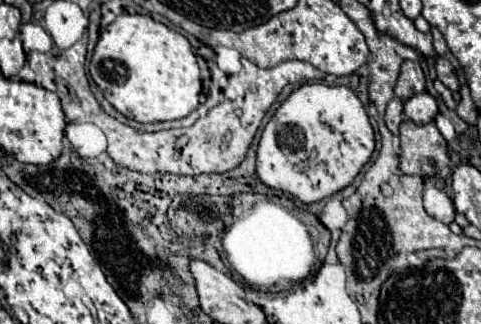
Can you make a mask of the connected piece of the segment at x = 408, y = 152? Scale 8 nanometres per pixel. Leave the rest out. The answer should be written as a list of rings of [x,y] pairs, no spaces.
[[[404,121],[400,125],[400,169],[406,175],[438,175],[442,169],[446,169],[450,165],[450,157],[448,157],[448,147],[444,137],[440,135],[440,131],[436,129],[434,123],[426,123],[426,125],[414,125],[412,121]]]

